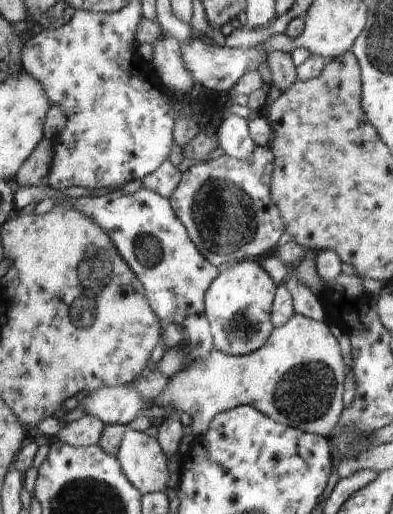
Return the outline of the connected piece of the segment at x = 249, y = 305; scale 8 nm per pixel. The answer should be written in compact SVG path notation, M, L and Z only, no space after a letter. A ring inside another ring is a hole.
M258 259L232 264L213 279L204 295L204 314L215 349L234 356L244 356L258 350L274 328L272 303L277 290L273 279Z

